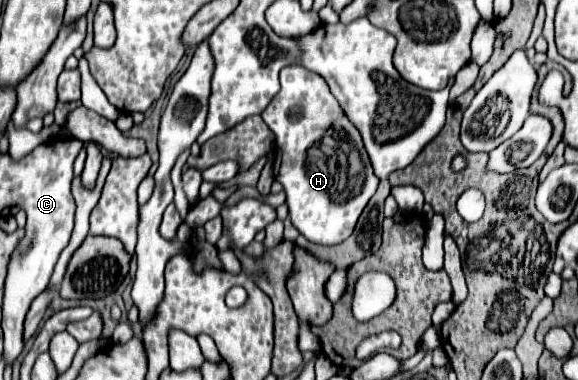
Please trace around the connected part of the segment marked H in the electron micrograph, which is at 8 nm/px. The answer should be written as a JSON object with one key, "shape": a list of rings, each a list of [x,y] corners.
{"shape":[[[284,67],[280,85],[280,93],[262,111],[264,123],[276,137],[274,179],[286,191],[288,215],[300,235],[316,245],[338,245],[352,235],[380,180],[372,173],[358,129],[346,119],[320,75],[304,67]]]}

